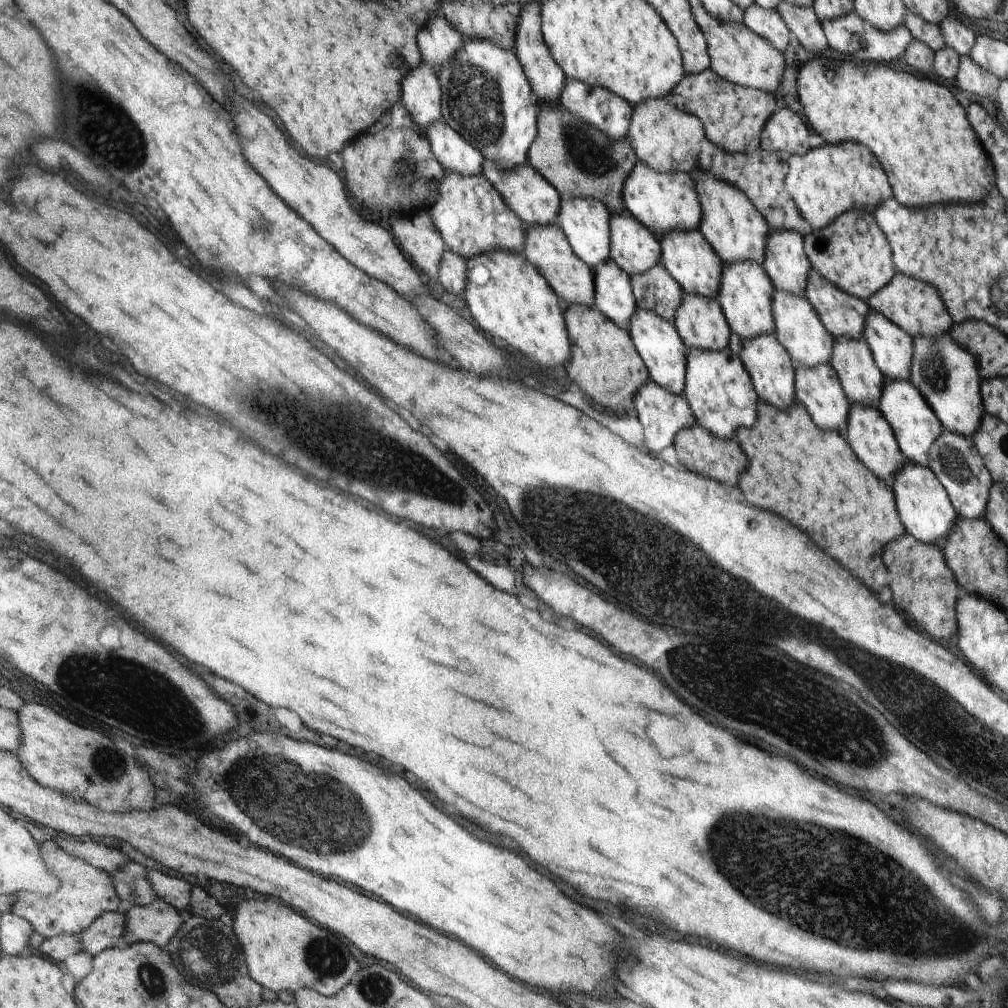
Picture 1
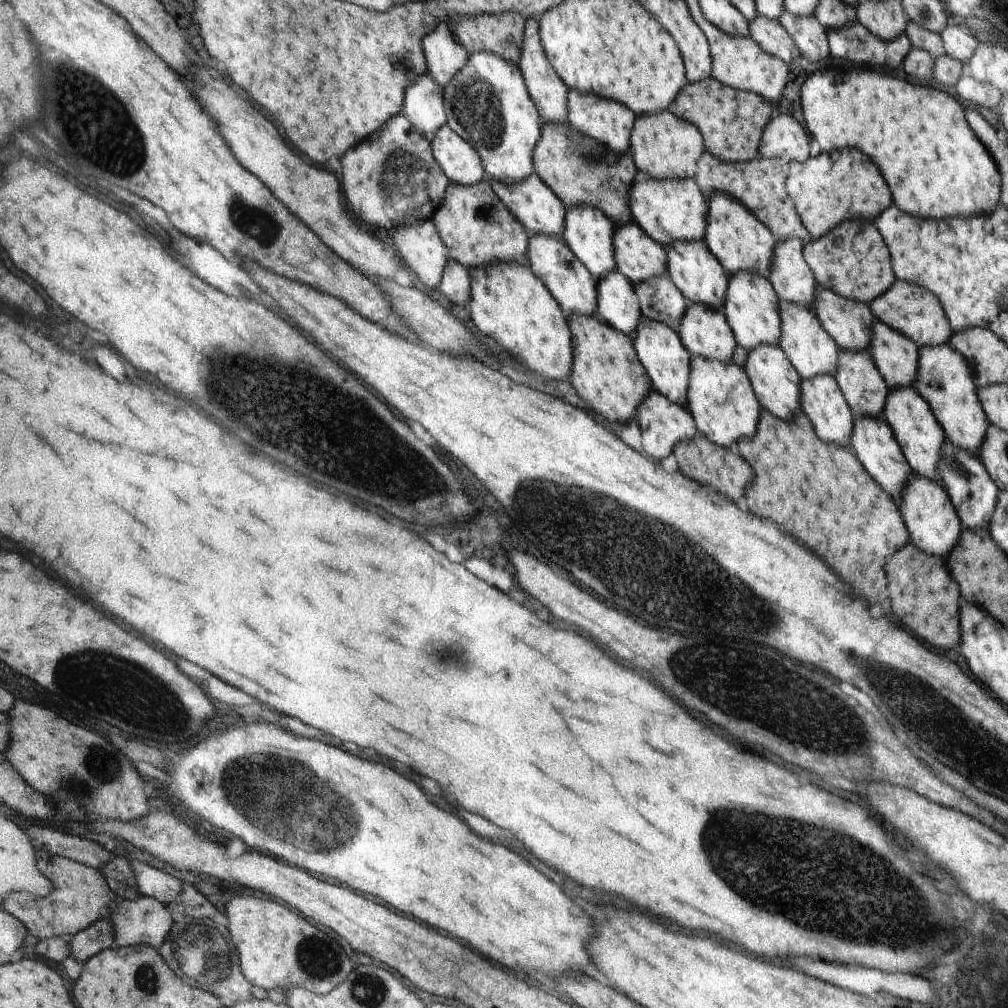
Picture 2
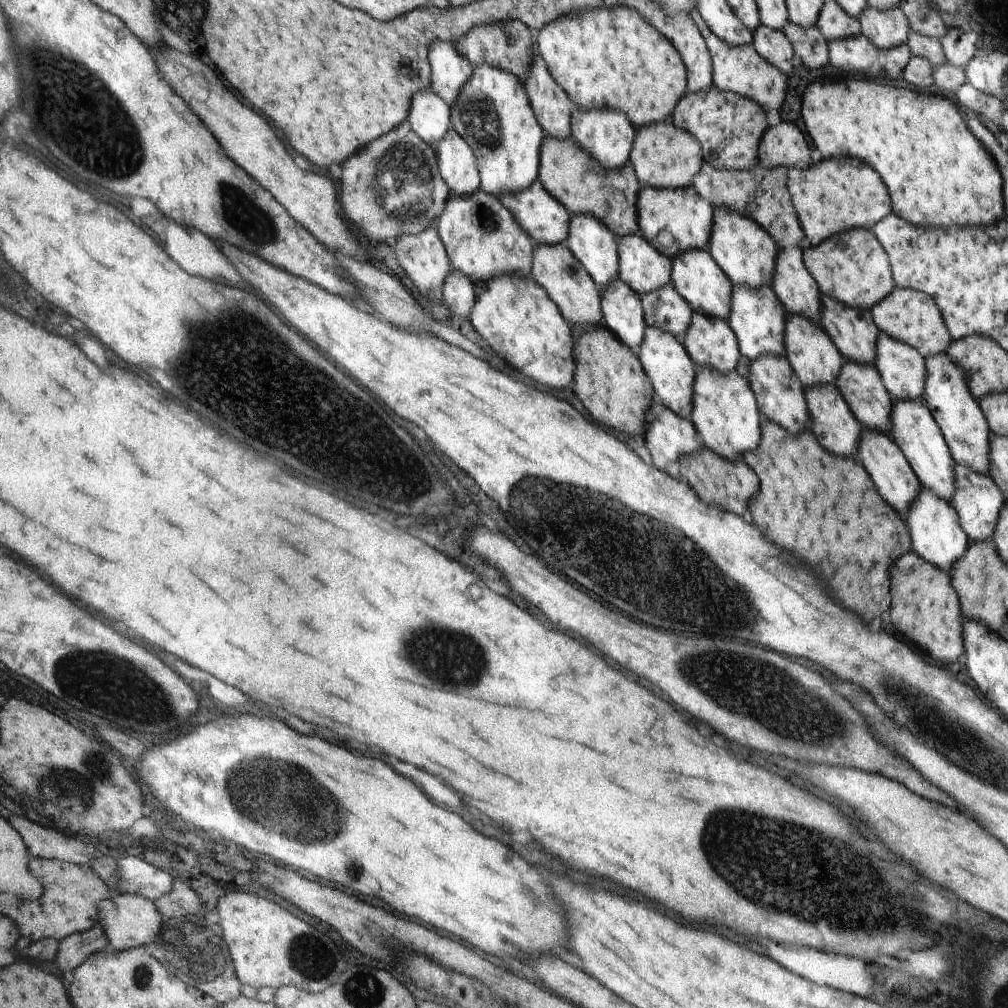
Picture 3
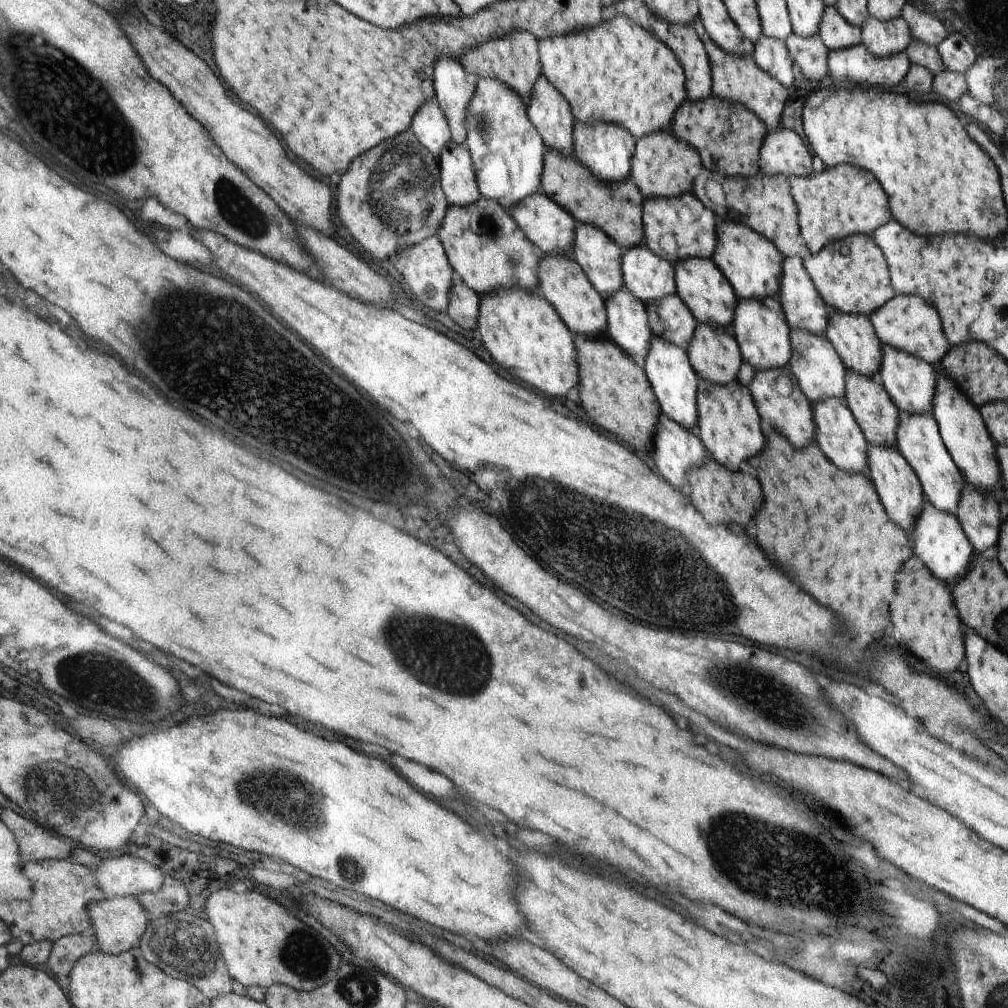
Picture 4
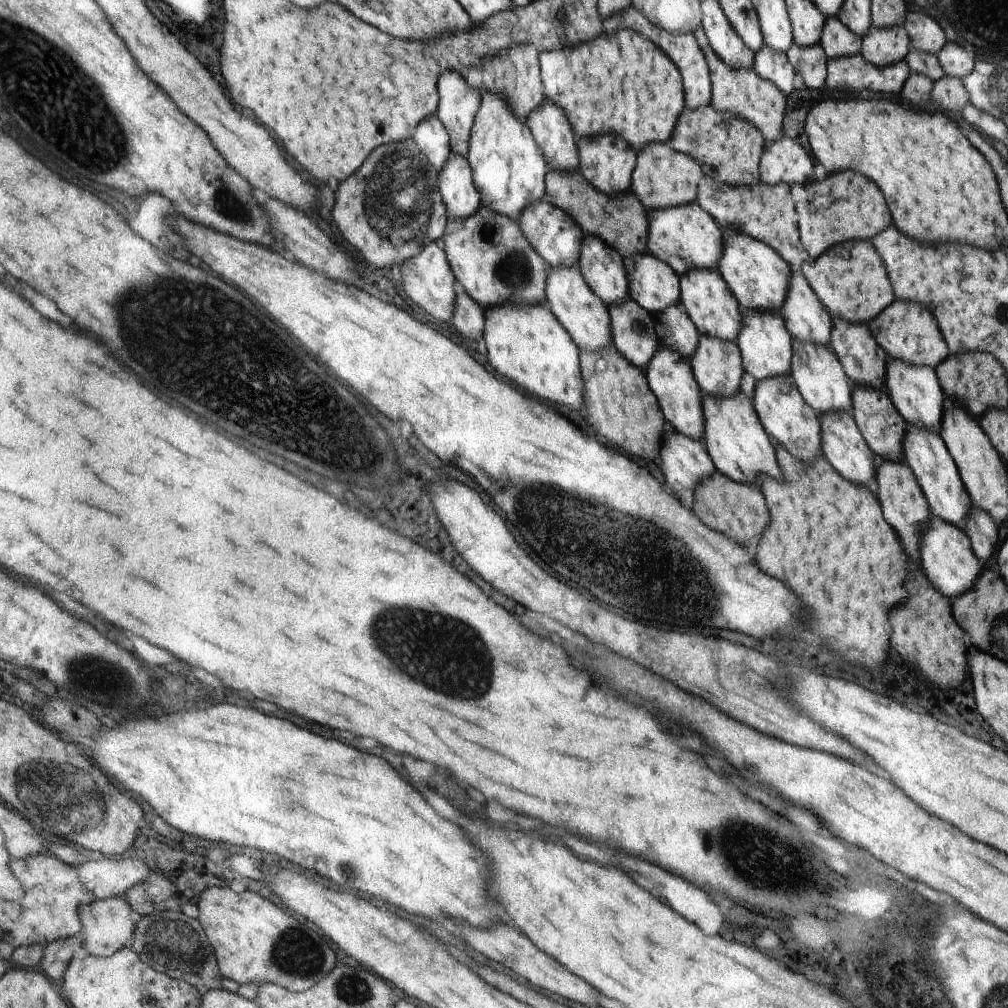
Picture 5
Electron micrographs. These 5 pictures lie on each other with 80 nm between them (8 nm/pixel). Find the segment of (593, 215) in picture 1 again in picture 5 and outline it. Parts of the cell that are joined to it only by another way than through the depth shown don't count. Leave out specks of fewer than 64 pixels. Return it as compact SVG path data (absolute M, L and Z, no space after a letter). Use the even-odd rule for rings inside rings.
M586 235L577 267L604 302L613 305L628 299L628 270L624 258L600 237Z

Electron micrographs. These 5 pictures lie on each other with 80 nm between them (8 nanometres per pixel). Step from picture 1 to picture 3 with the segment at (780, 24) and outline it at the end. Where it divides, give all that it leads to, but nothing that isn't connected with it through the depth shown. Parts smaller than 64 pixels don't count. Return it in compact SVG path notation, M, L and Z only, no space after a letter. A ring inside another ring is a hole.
M760 24L756 30L753 30L753 45L764 60L777 66L787 78L791 75L795 52L792 43L782 31Z

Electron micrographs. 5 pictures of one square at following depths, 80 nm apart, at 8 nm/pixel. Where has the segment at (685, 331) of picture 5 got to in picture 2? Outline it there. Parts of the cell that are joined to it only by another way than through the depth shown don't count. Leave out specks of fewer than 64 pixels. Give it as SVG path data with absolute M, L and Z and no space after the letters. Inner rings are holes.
M668 272L653 280L636 283L636 293L641 300L642 314L649 319L680 332L682 318L690 306L680 290L674 286Z

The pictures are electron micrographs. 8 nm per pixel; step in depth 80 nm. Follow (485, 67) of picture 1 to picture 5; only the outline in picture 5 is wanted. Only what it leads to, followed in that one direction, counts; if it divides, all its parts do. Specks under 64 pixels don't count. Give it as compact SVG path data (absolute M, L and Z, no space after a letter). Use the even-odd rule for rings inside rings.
M482 91L481 99L482 106L478 105L474 115L474 134L469 136L469 152L465 157L481 193L481 206L517 222L522 209L544 198L545 176L550 166L526 120L519 120L511 106L494 91Z

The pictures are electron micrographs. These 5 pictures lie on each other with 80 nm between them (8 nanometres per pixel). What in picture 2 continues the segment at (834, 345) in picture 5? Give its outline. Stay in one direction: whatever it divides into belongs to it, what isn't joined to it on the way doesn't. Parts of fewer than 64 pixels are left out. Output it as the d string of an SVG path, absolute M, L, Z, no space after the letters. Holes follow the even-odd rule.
M818 285L813 311L822 327L836 340L840 350L868 350L873 344L876 316L873 315L872 308L864 302L854 302Z

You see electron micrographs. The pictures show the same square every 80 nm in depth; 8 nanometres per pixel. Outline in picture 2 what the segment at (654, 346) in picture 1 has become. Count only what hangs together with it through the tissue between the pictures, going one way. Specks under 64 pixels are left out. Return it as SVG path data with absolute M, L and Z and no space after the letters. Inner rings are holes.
M642 315L642 329L638 328L632 337L636 347L637 358L644 364L645 370L652 380L654 390L665 395L670 402L687 407L689 400L689 384L693 374L692 356L681 342L680 335L668 326Z

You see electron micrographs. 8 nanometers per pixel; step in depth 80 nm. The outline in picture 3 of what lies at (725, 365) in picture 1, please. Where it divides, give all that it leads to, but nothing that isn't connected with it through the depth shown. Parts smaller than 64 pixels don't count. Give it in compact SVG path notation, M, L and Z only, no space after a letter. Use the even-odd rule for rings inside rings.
M697 367L696 380L693 382L693 409L689 418L697 427L702 444L724 458L735 461L737 456L754 450L760 442L761 426L757 398L753 389L733 370L726 374L710 367Z

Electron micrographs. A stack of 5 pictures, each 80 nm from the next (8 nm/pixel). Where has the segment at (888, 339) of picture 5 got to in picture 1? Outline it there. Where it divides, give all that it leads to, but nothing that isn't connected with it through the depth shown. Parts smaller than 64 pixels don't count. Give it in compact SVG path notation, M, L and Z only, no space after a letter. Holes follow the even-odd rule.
M897 274L888 286L878 290L878 293L866 302L874 312L880 312L882 316L894 321L899 327L902 327L902 330L906 331L906 334L913 337L916 335L939 335L949 331L954 324L940 294L936 292L936 288L921 280L906 276L906 274Z

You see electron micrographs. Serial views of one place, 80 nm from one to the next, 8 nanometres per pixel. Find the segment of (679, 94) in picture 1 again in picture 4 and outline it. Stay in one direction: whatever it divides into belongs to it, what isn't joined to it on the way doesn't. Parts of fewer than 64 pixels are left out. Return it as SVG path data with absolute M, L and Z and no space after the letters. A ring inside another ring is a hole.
M706 97L704 101L686 100L674 114L671 131L691 144L701 155L701 163L710 172L727 177L754 177L760 172L760 154L770 131L765 122L738 101Z

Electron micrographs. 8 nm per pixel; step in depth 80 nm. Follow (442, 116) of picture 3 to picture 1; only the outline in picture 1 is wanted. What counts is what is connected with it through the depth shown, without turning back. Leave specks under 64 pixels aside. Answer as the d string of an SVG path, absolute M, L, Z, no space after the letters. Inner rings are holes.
M422 61L418 68L406 74L401 86L402 106L406 107L416 126L427 133L430 124L442 118L440 80L432 68Z

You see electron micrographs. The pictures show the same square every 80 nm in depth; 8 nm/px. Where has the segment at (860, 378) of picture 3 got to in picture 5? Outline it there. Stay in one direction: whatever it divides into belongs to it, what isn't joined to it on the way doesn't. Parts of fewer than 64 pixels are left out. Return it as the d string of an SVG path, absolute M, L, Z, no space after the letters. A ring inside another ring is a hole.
M852 384L852 406L850 413L855 418L857 426L875 452L878 460L903 461L904 438L908 430L908 422L893 405L892 399L885 390L868 385Z

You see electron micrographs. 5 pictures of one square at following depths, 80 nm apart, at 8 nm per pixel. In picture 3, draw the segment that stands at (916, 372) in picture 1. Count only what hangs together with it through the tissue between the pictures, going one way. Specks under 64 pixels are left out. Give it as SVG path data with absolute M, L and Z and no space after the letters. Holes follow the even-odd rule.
M944 352L925 357L925 369L928 376L925 378L923 401L941 427L953 460L988 474L991 430L978 401L970 392L961 366Z

